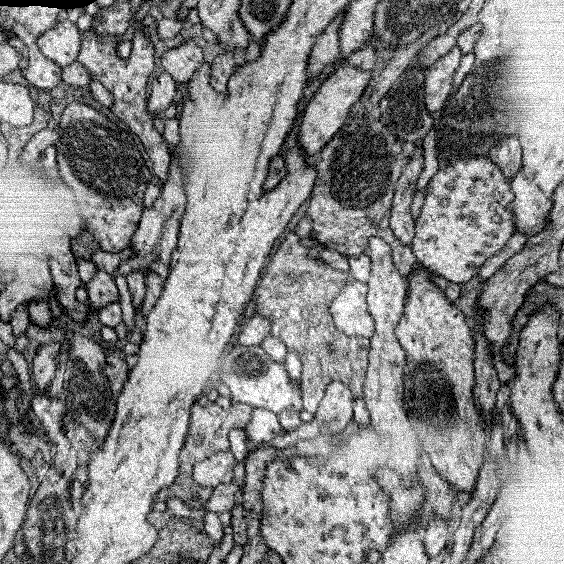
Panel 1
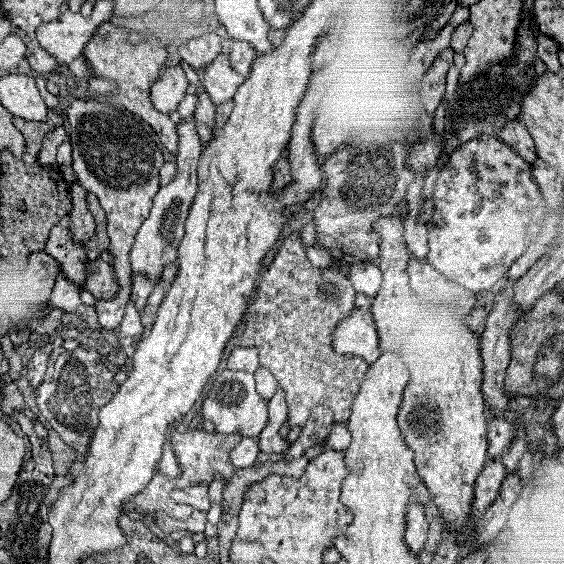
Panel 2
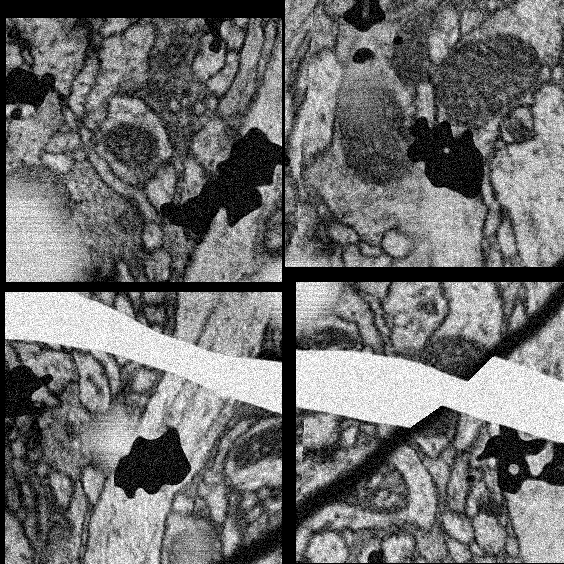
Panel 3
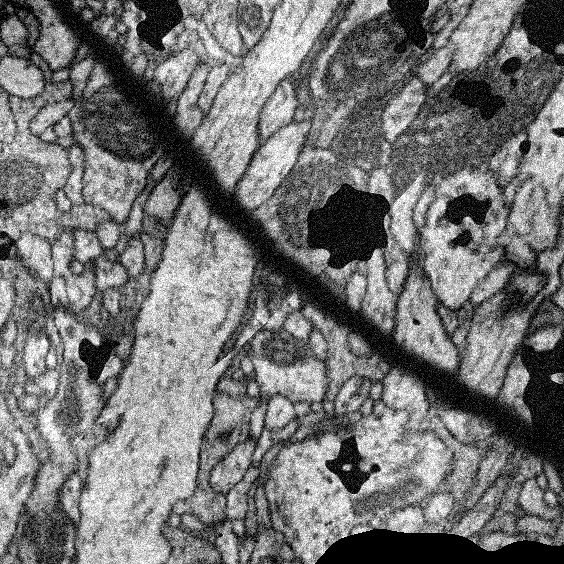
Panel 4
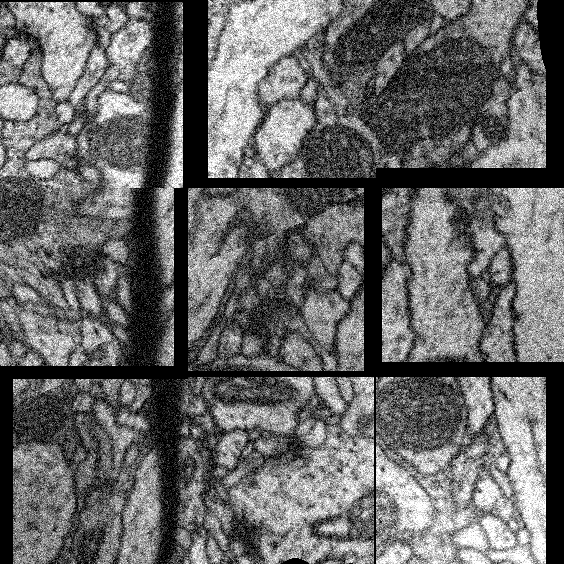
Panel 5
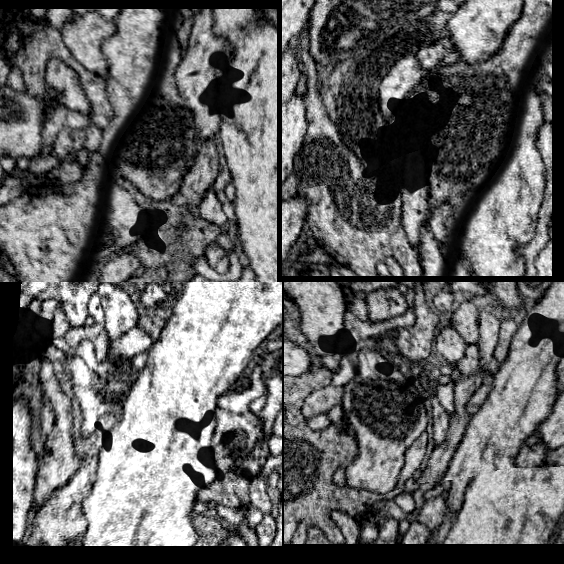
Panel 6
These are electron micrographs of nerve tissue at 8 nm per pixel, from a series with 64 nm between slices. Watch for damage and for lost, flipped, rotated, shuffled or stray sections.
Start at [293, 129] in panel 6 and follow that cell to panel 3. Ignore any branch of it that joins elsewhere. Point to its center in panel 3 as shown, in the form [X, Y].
[313, 108]

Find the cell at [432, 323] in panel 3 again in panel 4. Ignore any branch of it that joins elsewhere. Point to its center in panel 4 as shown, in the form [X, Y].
[405, 382]

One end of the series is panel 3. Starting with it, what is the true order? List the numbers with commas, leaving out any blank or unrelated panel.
3, 5, 6, 4, 1, 2

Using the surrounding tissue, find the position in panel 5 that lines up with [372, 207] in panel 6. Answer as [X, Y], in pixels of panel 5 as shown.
[322, 194]

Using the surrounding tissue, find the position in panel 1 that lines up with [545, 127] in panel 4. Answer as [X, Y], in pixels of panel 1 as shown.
[534, 138]

